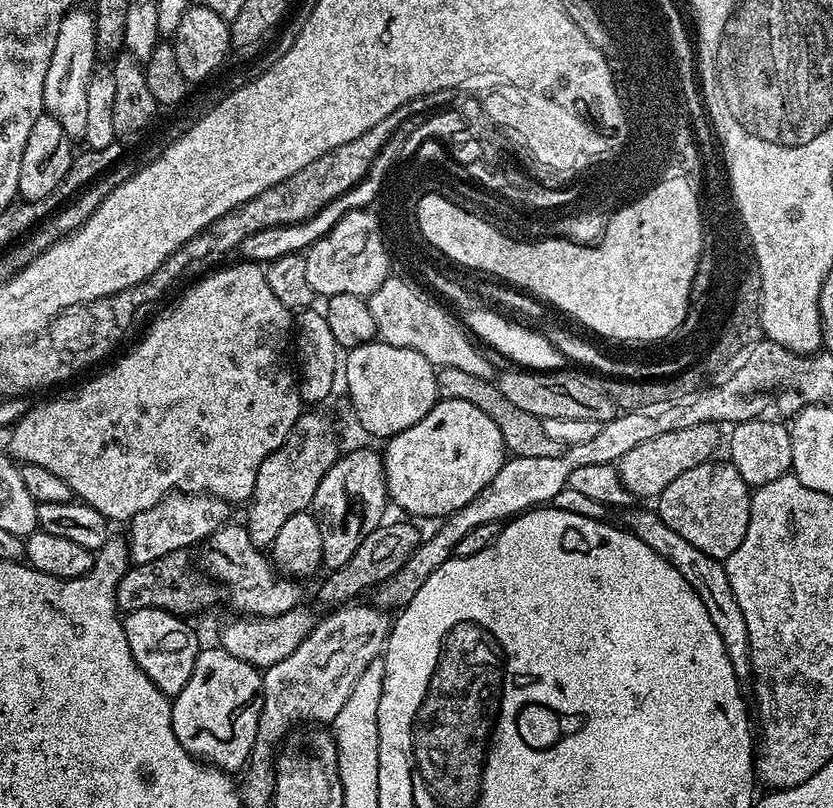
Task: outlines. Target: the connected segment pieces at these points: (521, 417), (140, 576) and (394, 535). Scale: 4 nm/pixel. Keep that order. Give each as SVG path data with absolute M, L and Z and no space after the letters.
M453 368L439 369L436 374L436 395L441 400L470 402L470 406L478 406L478 410L488 415L494 421L494 426L502 430L505 449L511 455L526 458L554 458L564 452L566 445L547 436L544 425L537 416L526 414L526 410L518 410L518 406L513 406L489 377L466 374L462 370Z
M174 550L170 554L162 554L162 558L154 558L154 562L132 564L116 584L117 609L127 614L134 610L161 608L181 618L192 618L204 606L223 605L226 600L224 585L216 583L198 568L196 572L195 567L193 553L188 550Z
M407 519L392 520L380 524L373 532L366 534L366 539L358 545L358 550L347 560L346 566L338 566L327 573L328 577L320 584L316 596L328 606L343 606L349 602L355 601L356 596L363 588L373 589L384 581L389 580L414 554L414 550L420 544L422 533L415 528Z

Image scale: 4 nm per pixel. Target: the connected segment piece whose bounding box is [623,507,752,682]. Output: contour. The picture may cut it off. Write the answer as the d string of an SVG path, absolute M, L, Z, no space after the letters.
M651 507L636 508L623 513L623 523L628 531L632 532L650 550L654 550L666 562L670 562L690 582L694 594L702 598L702 606L706 606L706 614L710 614L710 622L714 622L714 627L718 629L718 635L722 637L722 646L726 646L726 654L730 658L730 666L734 666L734 674L741 682L751 681L752 667L750 666L750 634L746 630L746 617L742 614L742 606L738 606L738 598L730 590L730 578L726 574L723 563L711 557L710 554L703 553L691 542L686 542L682 535L672 530L659 516L656 510Z

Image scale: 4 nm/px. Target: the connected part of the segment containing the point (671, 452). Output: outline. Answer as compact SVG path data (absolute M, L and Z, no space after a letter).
M699 423L698 426L687 427L686 430L674 430L665 434L658 434L647 442L639 443L634 449L625 454L617 463L623 485L632 493L633 497L658 497L679 474L686 472L694 465L709 461L715 454L720 438L719 427L712 423Z

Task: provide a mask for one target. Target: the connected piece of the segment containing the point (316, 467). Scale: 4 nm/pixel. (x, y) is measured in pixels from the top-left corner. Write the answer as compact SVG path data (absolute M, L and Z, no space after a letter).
M304 410L294 422L290 434L286 434L286 442L274 450L258 466L258 478L254 482L252 499L247 501L248 520L246 527L250 534L250 542L261 550L267 549L278 538L278 530L286 523L286 518L293 514L311 509L314 490L318 490L318 482L334 466L336 457L341 455L342 447L336 441L336 428L324 410Z

